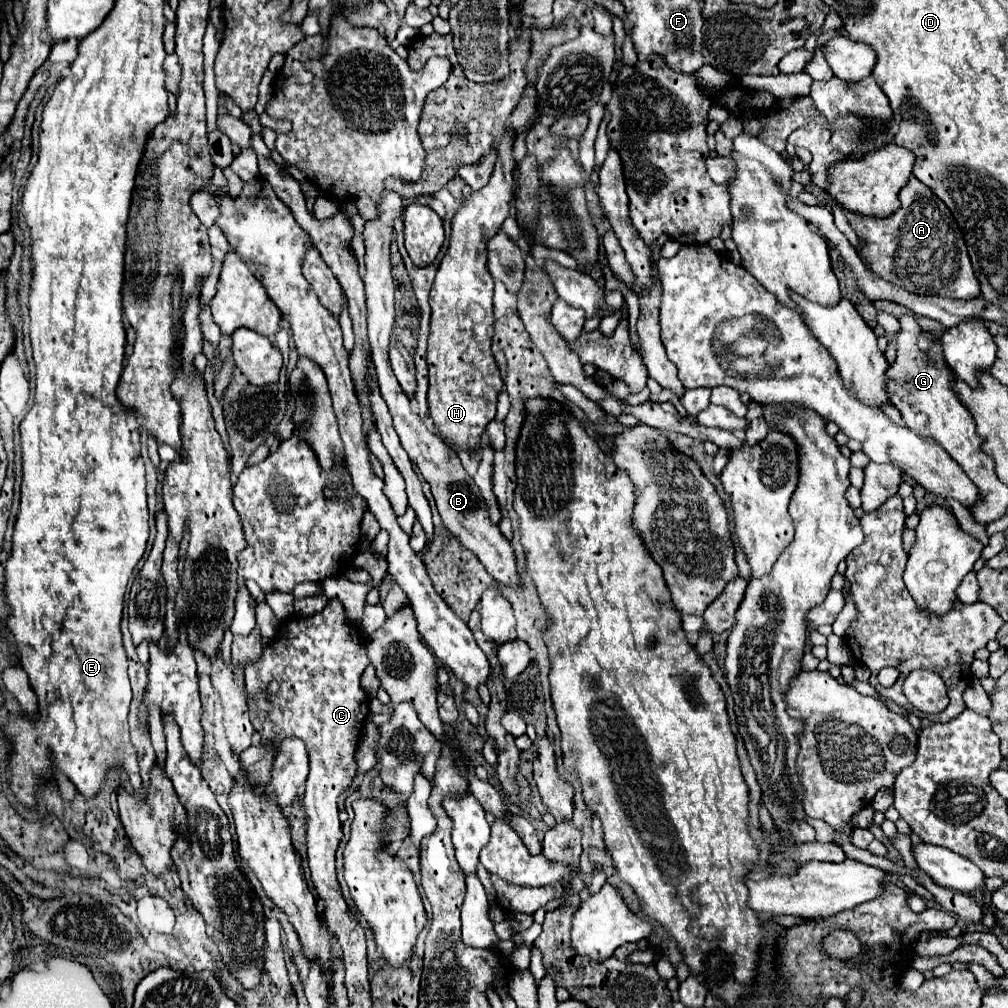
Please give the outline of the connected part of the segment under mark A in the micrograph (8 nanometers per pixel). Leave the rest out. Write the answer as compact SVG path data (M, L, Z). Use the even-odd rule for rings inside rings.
M910 177L908 185L900 191L900 201L902 207L886 219L872 219L844 211L850 227L860 239L862 255L872 271L884 281L916 295L940 295L950 299L978 297L980 287L962 233L944 201L934 197L934 193L916 177Z

